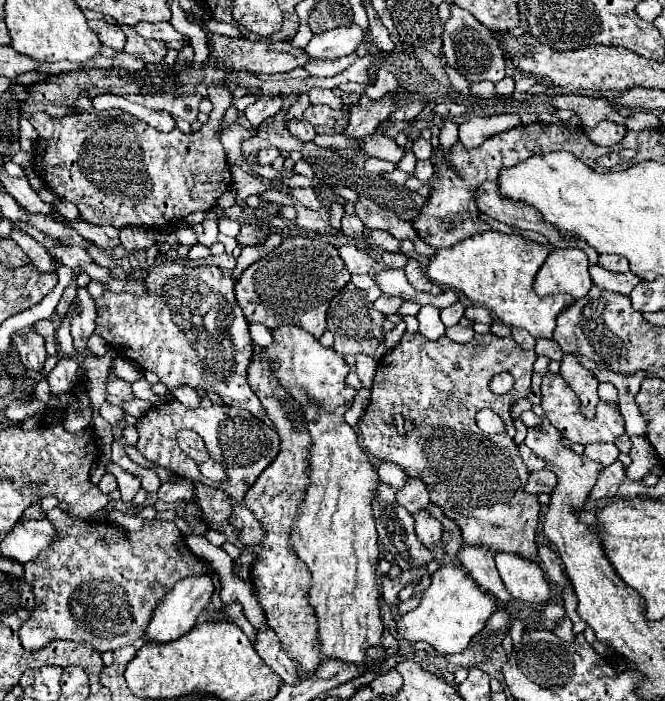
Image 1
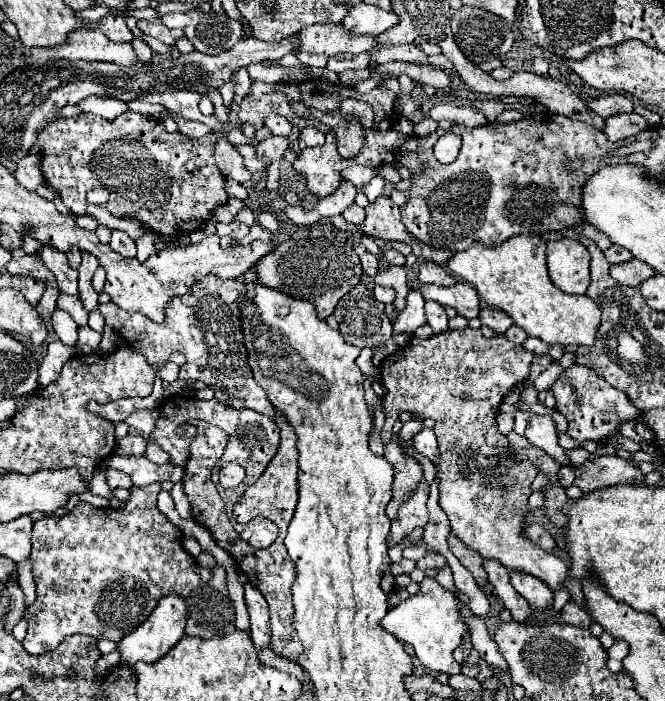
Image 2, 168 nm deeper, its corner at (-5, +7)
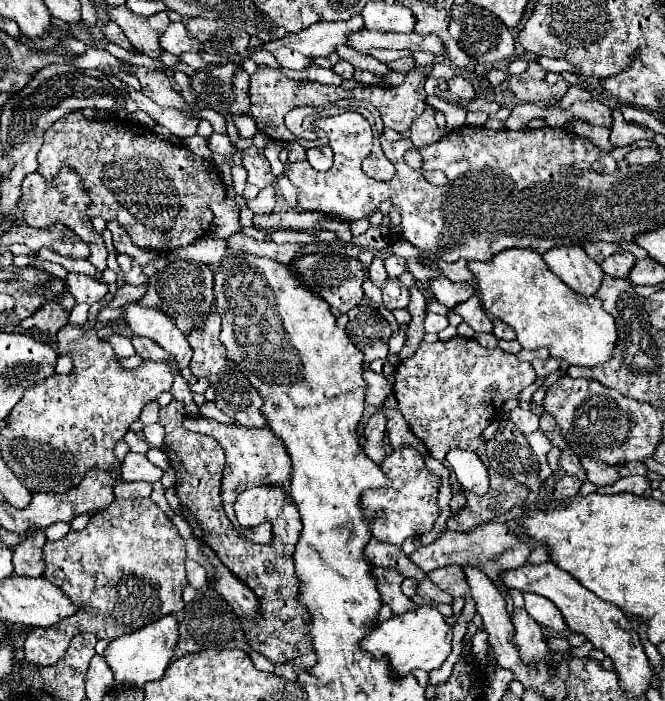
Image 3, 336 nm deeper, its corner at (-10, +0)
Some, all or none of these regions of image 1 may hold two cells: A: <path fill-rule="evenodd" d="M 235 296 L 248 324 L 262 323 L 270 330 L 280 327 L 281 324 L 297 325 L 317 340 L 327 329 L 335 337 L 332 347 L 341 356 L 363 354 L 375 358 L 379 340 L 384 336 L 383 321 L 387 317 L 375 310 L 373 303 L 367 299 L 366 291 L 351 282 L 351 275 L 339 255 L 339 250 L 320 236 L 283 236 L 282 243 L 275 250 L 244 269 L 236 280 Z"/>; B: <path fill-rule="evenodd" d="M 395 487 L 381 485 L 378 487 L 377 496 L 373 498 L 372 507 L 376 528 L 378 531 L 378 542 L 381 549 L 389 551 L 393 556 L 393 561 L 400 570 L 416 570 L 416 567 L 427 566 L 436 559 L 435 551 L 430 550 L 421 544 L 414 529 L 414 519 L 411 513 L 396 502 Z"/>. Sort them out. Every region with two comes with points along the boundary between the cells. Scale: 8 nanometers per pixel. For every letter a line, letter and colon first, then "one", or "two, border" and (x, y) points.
A: two, border (350, 282), (329, 303), (325, 315), (326, 328)
B: one

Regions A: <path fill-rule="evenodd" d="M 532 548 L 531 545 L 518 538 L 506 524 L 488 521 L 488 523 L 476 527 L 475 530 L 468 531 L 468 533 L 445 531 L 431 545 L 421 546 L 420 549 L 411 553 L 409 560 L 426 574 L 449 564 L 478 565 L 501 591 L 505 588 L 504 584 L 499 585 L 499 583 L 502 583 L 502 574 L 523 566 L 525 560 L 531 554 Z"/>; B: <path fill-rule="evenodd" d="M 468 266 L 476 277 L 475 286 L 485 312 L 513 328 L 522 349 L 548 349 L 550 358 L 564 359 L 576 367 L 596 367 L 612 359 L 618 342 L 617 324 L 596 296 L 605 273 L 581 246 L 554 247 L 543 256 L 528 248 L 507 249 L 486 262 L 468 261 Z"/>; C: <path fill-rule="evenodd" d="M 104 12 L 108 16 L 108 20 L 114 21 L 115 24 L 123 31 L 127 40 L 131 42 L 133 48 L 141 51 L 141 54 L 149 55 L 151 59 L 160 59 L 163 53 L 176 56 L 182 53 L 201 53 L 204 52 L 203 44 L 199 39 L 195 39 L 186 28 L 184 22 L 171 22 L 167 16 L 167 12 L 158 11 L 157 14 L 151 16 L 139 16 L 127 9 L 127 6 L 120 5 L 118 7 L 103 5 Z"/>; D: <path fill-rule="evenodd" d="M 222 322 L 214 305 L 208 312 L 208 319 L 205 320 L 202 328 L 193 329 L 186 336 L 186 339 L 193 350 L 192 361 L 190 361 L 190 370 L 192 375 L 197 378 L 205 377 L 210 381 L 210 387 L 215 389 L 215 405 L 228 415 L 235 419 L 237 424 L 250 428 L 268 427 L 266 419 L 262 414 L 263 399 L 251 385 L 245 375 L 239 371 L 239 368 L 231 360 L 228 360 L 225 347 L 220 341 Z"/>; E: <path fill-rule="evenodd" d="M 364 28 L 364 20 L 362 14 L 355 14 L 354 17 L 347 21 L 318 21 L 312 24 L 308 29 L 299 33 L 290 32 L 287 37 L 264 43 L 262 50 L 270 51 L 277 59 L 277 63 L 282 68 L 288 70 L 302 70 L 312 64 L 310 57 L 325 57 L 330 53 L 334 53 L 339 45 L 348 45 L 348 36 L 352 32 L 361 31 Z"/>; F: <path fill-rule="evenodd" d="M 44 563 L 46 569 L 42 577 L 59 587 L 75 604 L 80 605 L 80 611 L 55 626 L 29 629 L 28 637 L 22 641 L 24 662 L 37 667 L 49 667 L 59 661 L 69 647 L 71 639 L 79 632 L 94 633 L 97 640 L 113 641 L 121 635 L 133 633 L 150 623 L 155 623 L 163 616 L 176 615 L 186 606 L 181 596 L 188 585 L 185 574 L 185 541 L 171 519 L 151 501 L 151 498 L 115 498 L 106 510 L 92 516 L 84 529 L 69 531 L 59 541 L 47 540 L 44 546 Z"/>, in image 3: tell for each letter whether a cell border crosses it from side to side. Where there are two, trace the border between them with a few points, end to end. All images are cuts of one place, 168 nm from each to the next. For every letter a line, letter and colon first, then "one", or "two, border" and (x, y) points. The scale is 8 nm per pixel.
A: one
B: two, border (543, 256), (542, 259), (546, 266), (573, 290), (584, 296), (595, 296)
C: two, border (172, 22), (159, 35), (159, 45), (163, 52)
D: one
E: two, border (272, 52), (280, 46), (287, 46), (309, 58)
F: one

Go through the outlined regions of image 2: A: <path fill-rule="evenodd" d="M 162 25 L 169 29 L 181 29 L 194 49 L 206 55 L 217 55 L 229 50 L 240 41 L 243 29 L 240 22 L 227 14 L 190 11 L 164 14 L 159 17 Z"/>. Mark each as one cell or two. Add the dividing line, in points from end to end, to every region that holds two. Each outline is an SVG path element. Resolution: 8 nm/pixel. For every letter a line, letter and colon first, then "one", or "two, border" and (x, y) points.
A: one

